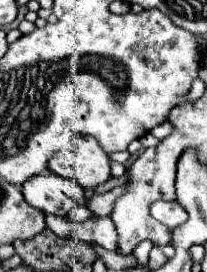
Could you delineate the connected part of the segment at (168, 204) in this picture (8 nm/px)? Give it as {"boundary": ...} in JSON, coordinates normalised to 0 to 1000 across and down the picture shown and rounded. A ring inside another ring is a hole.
{"boundary":[[[758,739],[729,761],[729,783],[758,798],[758,813],[816,827],[816,842],[855,842],[903,813],[903,783],[865,754],[865,739]]]}

